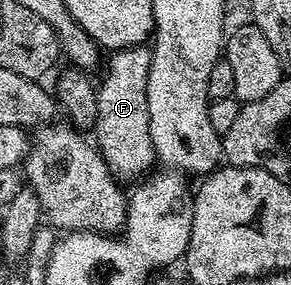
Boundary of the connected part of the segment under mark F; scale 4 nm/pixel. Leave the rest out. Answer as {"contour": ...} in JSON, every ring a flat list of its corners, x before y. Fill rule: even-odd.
{"contour":[[147,46,127,47,107,56,108,68,104,80,96,88,98,121,94,132,96,150,106,161,110,173,117,180,147,176,157,162,154,141,150,137,150,113,146,101,146,85,150,77,152,52],[148,171,148,172,147,172],[140,175,140,176,139,176]]}

